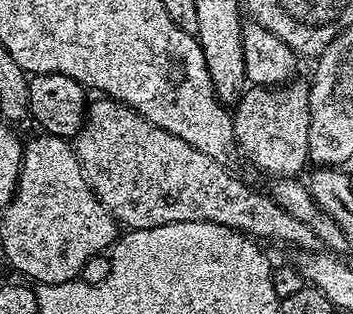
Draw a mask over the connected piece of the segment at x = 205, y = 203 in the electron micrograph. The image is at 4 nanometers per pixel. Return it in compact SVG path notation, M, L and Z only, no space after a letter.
M95 100L88 104L83 130L79 132L73 148L92 191L120 226L127 225L123 227L133 230L182 221L212 221L230 229L238 229L252 239L264 237L267 241L292 245L295 251L315 251L320 248L319 236L307 223L301 223L301 219L289 215L289 211L285 211L266 192L258 193L250 189L241 178L230 173L232 170L228 166L217 163L217 159L209 159L209 155L197 151L197 147L185 143L185 139L177 139L177 135L149 123L149 119L129 108L123 101Z

